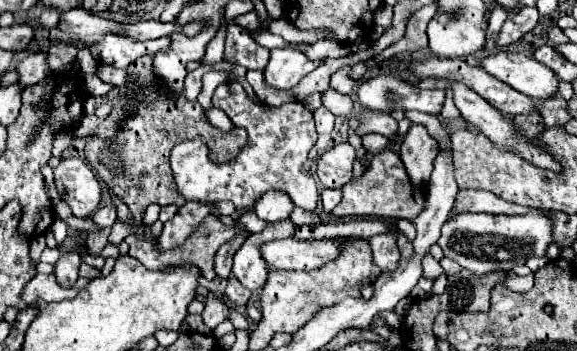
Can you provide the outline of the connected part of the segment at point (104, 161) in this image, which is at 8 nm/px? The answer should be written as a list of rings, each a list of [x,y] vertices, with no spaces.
[[[142,56],[128,66],[128,72],[130,76],[136,76],[136,82],[128,84],[126,94],[134,96],[140,104],[134,120],[130,118],[124,124],[122,142],[100,142],[98,138],[88,138],[84,148],[88,164],[100,174],[108,188],[130,208],[130,214],[136,220],[136,224],[140,224],[148,204],[184,204],[178,192],[174,190],[174,178],[170,170],[170,150],[174,148],[174,144],[200,136],[200,140],[204,140],[208,146],[210,160],[214,164],[226,164],[234,160],[248,142],[248,132],[244,128],[220,132],[212,126],[198,102],[188,102],[184,96],[180,96],[178,100],[170,100],[170,96],[158,88],[156,78],[150,70],[150,56]]]

